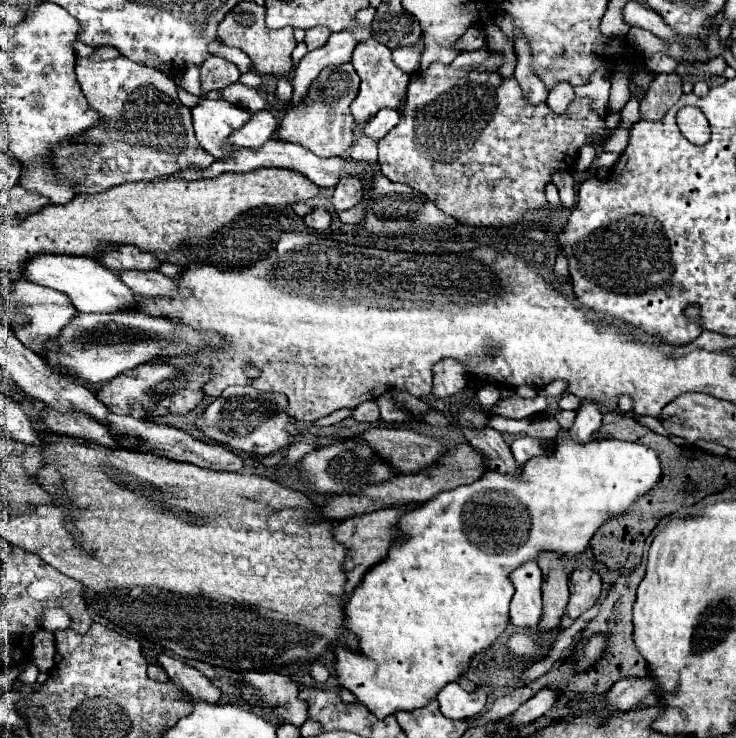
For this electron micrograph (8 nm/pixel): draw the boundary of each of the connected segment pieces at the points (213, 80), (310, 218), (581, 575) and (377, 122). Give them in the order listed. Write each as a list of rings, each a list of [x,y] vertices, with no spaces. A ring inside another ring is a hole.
[[[208,56],[202,64],[202,96],[210,90],[220,90],[232,82],[238,82],[240,70],[236,64],[220,58]]]
[[[314,208],[308,216],[304,216],[304,224],[312,230],[318,230],[318,232],[326,230],[330,226],[330,220],[332,218],[330,218],[328,210],[324,210],[324,208]]]
[[[576,568],[570,576],[570,602],[566,614],[576,620],[588,608],[594,606],[602,590],[600,574],[592,568]]]
[[[384,108],[382,112],[378,112],[374,118],[370,118],[370,122],[366,122],[364,132],[376,140],[384,138],[396,124],[400,122],[400,114],[392,108]]]

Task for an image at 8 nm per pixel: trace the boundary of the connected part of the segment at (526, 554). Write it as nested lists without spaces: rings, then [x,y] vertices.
[[[560,430],[558,438],[556,438],[554,452],[546,454],[546,456],[530,458],[522,466],[522,476],[506,476],[506,474],[498,474],[496,470],[490,470],[490,472],[486,472],[486,476],[482,480],[476,480],[470,486],[458,486],[458,490],[442,492],[442,494],[430,498],[428,502],[418,506],[418,512],[412,512],[412,516],[406,516],[406,520],[402,520],[402,528],[406,528],[406,532],[410,532],[410,540],[406,540],[406,544],[402,544],[402,548],[390,548],[390,560],[386,560],[386,564],[378,564],[378,568],[374,568],[374,572],[368,572],[364,576],[362,584],[352,592],[352,596],[346,602],[346,608],[344,608],[346,610],[346,628],[350,628],[360,638],[360,654],[348,652],[342,644],[338,644],[336,672],[338,672],[340,684],[344,688],[348,688],[358,698],[360,704],[366,704],[366,708],[372,708],[372,714],[378,720],[384,720],[384,718],[396,714],[398,710],[422,708],[428,702],[436,700],[440,688],[444,688],[448,682],[454,682],[464,670],[468,670],[472,654],[486,650],[508,626],[508,604],[510,604],[512,594],[514,594],[514,588],[508,582],[508,574],[514,568],[518,568],[518,564],[524,564],[526,560],[536,560],[540,550],[562,552],[562,556],[574,556],[574,554],[584,552],[590,538],[594,536],[594,532],[606,520],[624,514],[638,498],[642,498],[646,492],[650,492],[658,484],[660,476],[662,476],[662,464],[658,458],[658,450],[654,450],[650,446],[626,442],[626,440],[614,440],[614,438],[602,438],[602,440],[592,440],[592,442],[580,444],[580,442],[574,442],[566,430]]]

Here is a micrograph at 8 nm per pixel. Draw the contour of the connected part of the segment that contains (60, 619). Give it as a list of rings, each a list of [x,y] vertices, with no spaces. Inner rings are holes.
[[[60,606],[44,608],[44,612],[42,612],[42,628],[50,630],[50,632],[70,628],[70,614]]]

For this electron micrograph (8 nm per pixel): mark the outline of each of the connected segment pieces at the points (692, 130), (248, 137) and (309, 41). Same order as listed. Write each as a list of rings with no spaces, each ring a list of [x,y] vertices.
[[[686,106],[678,112],[678,128],[692,144],[706,144],[710,140],[708,120],[694,106]]]
[[[256,112],[252,114],[250,122],[242,126],[234,136],[230,136],[230,144],[242,146],[242,148],[260,148],[274,132],[278,130],[278,120],[270,112]]]
[[[314,26],[314,28],[306,30],[306,38],[304,38],[304,42],[306,42],[308,50],[316,50],[316,48],[322,48],[322,44],[326,44],[328,36],[330,36],[330,30],[328,30],[328,28]]]

